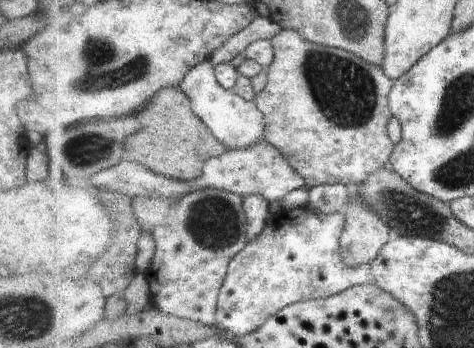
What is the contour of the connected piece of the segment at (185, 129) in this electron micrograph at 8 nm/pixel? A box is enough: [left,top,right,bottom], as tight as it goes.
[130,88,228,180]

